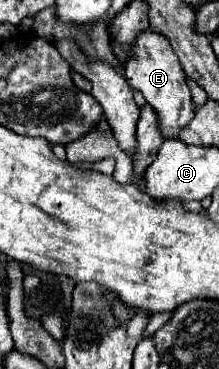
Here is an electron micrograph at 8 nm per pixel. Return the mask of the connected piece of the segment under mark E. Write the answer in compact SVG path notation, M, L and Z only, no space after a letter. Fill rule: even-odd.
M143 31L137 39L133 49L133 57L125 63L123 75L127 77L129 85L135 91L141 91L147 105L151 105L153 111L157 111L157 125L161 125L161 137L163 139L177 139L181 129L193 119L195 105L191 101L191 91L185 83L185 73L181 69L181 63L177 61L177 55L173 53L169 41L153 31Z

